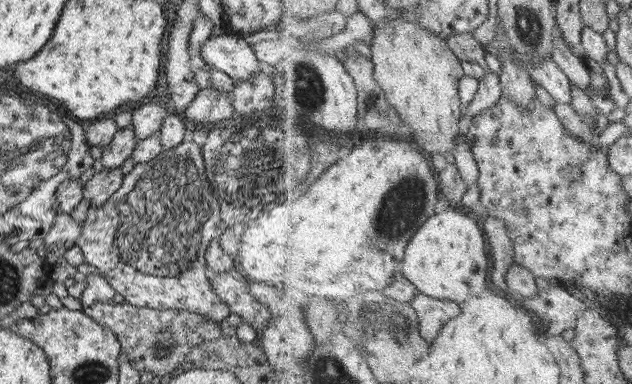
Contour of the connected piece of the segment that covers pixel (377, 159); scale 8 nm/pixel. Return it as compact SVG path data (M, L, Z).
M374 139L372 143L366 141L361 143L358 147L353 148L352 153L348 154L348 157L340 158L340 161L336 162L336 165L328 168L328 171L324 172L324 175L320 177L320 181L316 181L310 191L306 195L302 195L296 203L294 201L286 201L286 203L280 203L276 205L276 209L272 207L270 211L262 213L254 227L250 225L250 229L246 233L249 240L244 241L242 238L238 244L238 261L234 263L235 267L240 269L242 275L246 275L246 279L250 281L260 281L260 283L266 283L266 285L272 285L272 287L278 287L278 289L286 289L286 287L298 287L298 289L304 289L306 293L312 293L312 295L322 295L322 297L330 297L330 299L348 299L350 293L364 293L364 291L374 291L374 289L380 289L380 287L388 287L394 280L394 277L403 271L403 265L405 260L405 252L408 241L415 237L415 233L418 229L422 228L427 219L434 216L436 213L436 203L438 203L438 195L440 195L441 187L432 173L432 168L428 159L416 149L414 143L404 143L404 141L382 141L382 139Z

